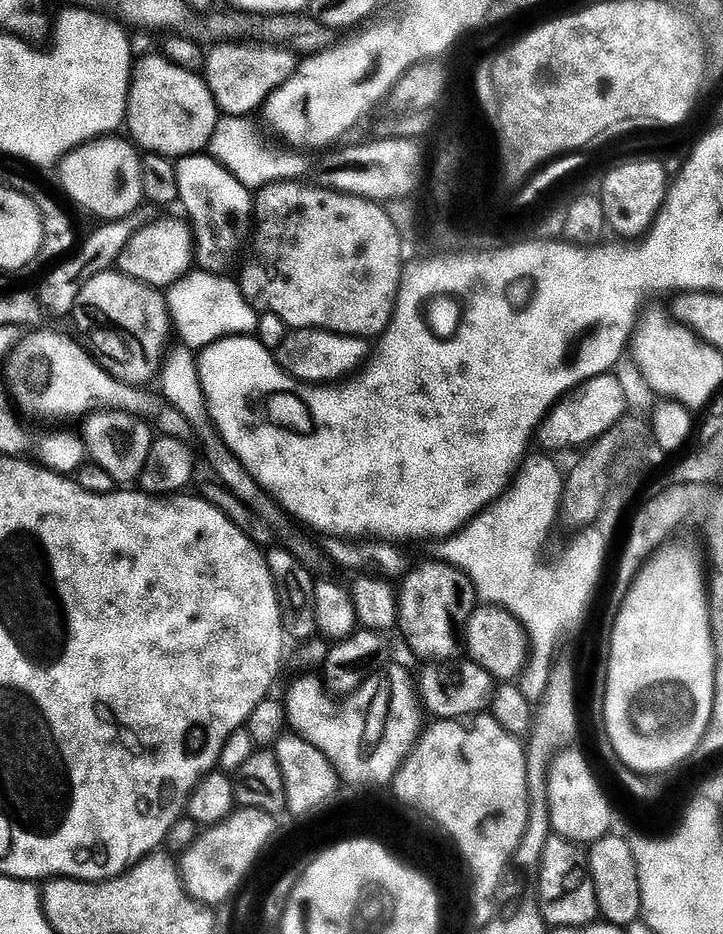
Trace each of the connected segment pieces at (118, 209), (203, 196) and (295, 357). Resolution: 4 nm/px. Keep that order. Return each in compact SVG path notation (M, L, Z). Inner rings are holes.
M120 138L90 140L80 148L69 152L58 165L60 184L64 187L65 194L78 207L101 216L100 220L104 222L131 216L145 203L142 190L141 153L135 143L127 139L126 141L116 139Z
M193 154L182 156L175 161L178 174L178 190L180 191L179 203L184 204L183 215L187 218L194 235L194 260L203 271L224 274L229 270L232 259L240 252L240 247L245 247L250 236L250 225L254 220L254 196L226 166L222 166L210 154Z
M297 328L289 331L282 346L274 349L280 369L305 384L331 384L351 377L367 361L370 344L359 336L343 336L321 328Z

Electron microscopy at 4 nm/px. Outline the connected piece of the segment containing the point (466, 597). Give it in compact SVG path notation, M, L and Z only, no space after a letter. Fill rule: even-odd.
M435 562L436 564L422 563L405 577L398 588L399 623L398 632L404 635L408 648L420 660L424 662L452 662L457 659L456 651L461 651L462 637L465 635L468 619L472 611L478 606L476 587L465 572L451 564Z

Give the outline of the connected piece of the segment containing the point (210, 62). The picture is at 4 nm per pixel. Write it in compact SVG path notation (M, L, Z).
M220 42L209 47L204 57L204 81L208 84L210 94L214 94L216 107L225 116L253 115L252 111L263 109L265 102L296 73L298 56L295 51L267 42Z

